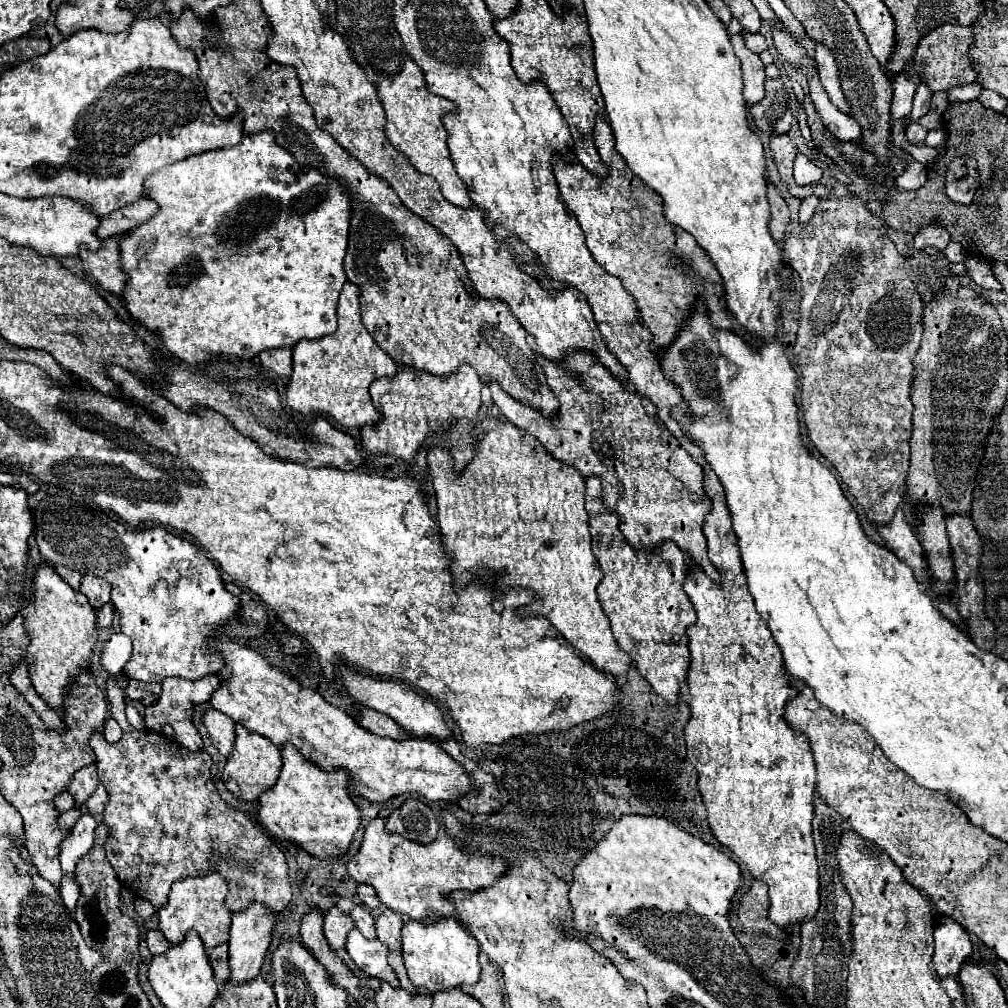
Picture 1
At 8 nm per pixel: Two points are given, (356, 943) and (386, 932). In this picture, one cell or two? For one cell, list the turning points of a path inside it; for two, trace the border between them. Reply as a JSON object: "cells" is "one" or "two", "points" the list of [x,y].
{"cells":"two","points":[[376,938],[381,943],[387,945],[388,962],[399,978],[400,988]]}

